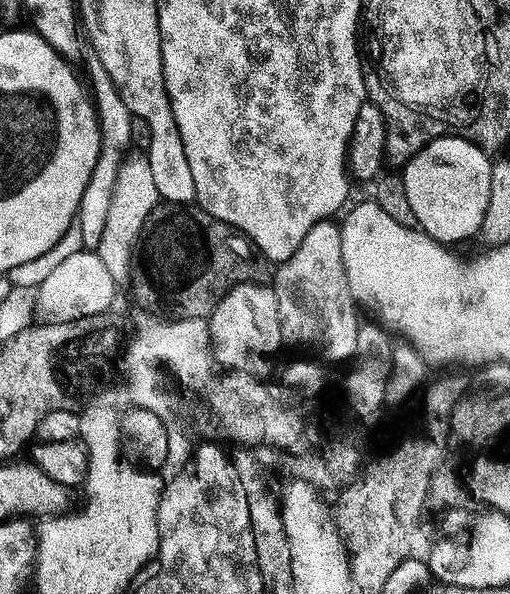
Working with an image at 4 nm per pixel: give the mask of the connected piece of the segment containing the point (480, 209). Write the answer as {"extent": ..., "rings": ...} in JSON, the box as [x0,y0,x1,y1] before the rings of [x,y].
{"extent":[404,135,494,247],"rings":[[[443,135],[420,151],[404,166],[404,180],[408,187],[408,199],[416,211],[418,229],[427,233],[433,241],[441,241],[447,247],[454,247],[457,241],[477,238],[482,230],[484,215],[488,211],[488,195],[492,195],[494,165],[491,154],[481,145],[462,135]]]}

